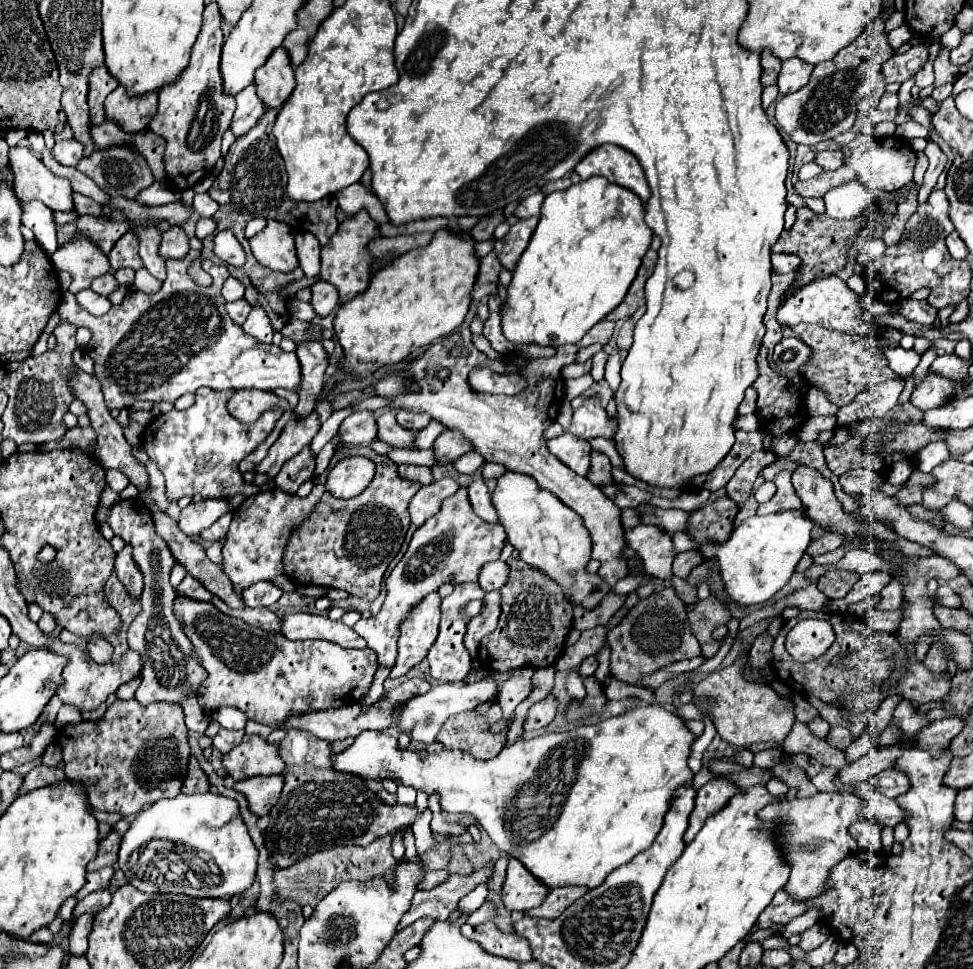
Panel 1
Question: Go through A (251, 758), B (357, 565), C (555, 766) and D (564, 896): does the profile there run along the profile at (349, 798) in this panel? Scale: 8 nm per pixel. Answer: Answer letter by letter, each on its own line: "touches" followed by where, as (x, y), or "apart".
A: touches (281, 758)
B: apart
C: touches (345, 772)
D: apart

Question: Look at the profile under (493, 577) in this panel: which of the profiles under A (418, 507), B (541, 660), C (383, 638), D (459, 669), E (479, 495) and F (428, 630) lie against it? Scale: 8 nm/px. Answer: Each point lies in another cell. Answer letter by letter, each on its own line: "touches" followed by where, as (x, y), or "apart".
A: apart
B: touches (507, 575)
C: touches (483, 565)
D: touches (481, 586)
E: apart
F: apart

